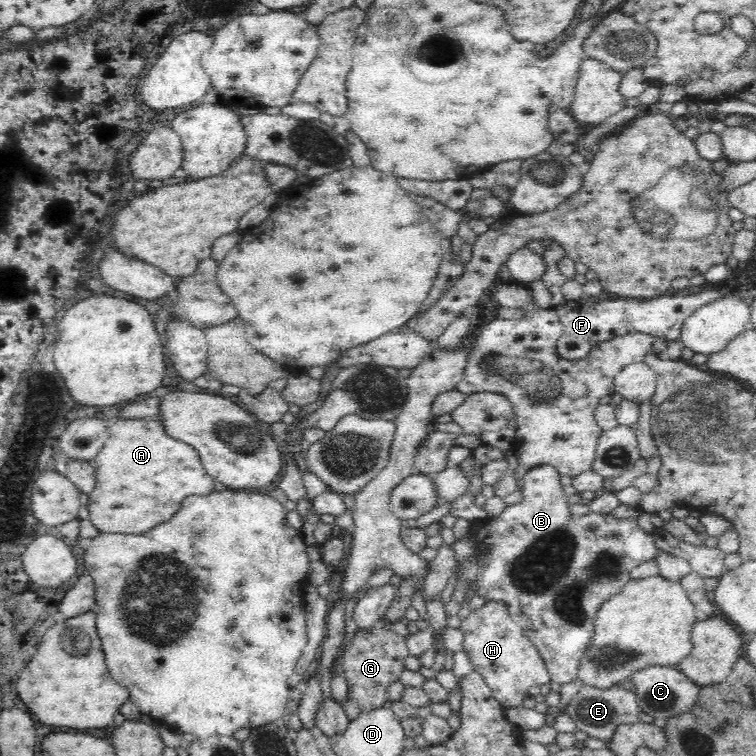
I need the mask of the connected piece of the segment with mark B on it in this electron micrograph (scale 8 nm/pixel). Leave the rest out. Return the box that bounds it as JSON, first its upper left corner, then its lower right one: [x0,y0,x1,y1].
[457,464,660,685]

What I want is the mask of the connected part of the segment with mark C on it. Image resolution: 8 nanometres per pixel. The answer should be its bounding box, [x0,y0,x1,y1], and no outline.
[631,666,700,718]

